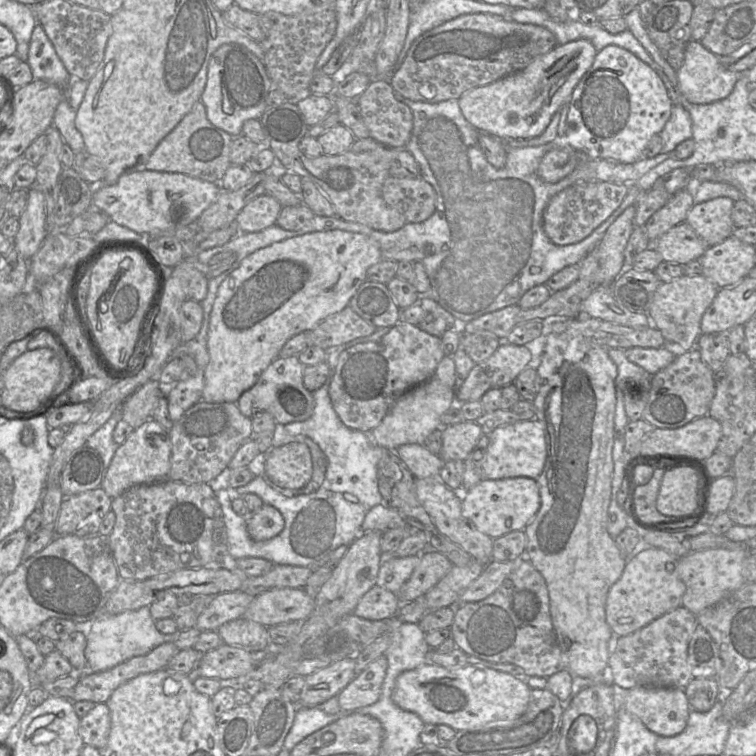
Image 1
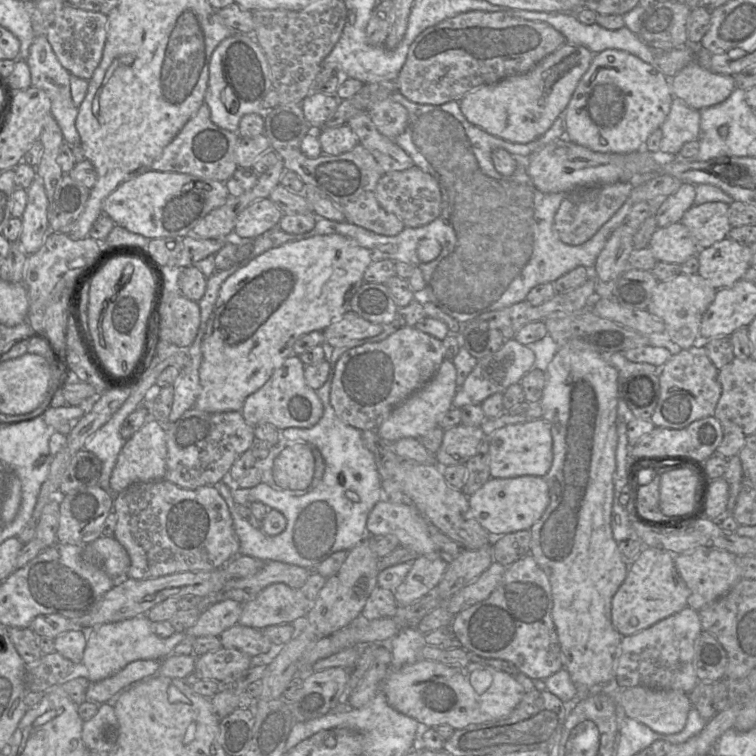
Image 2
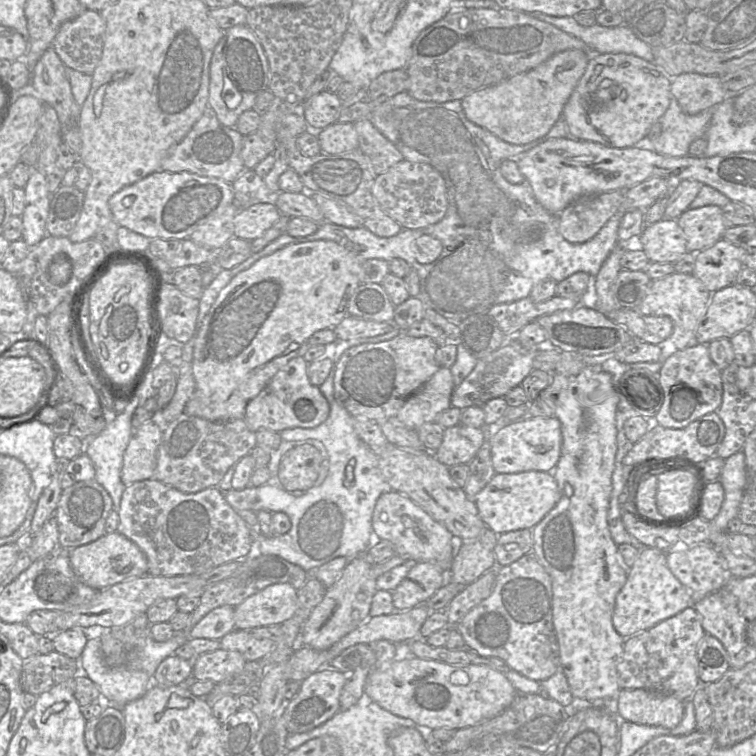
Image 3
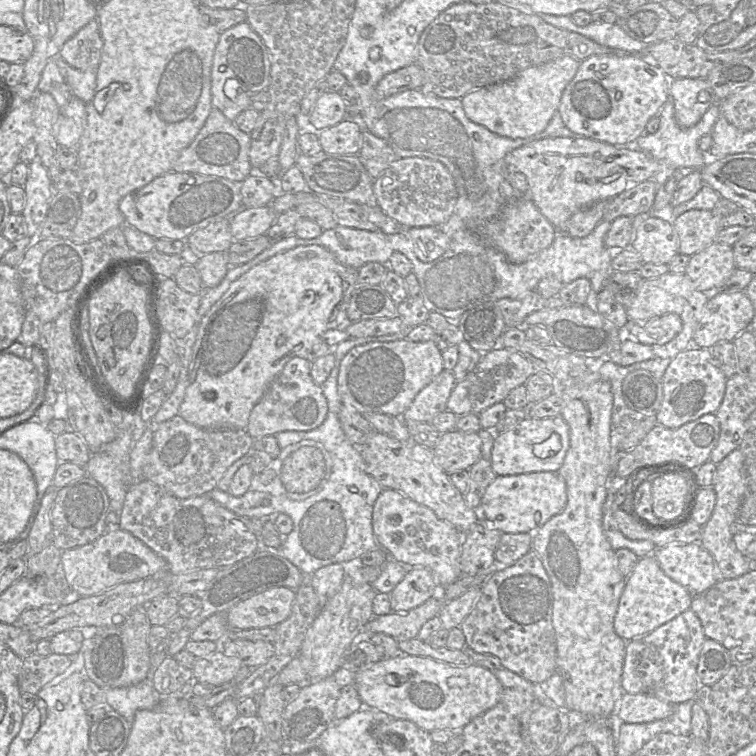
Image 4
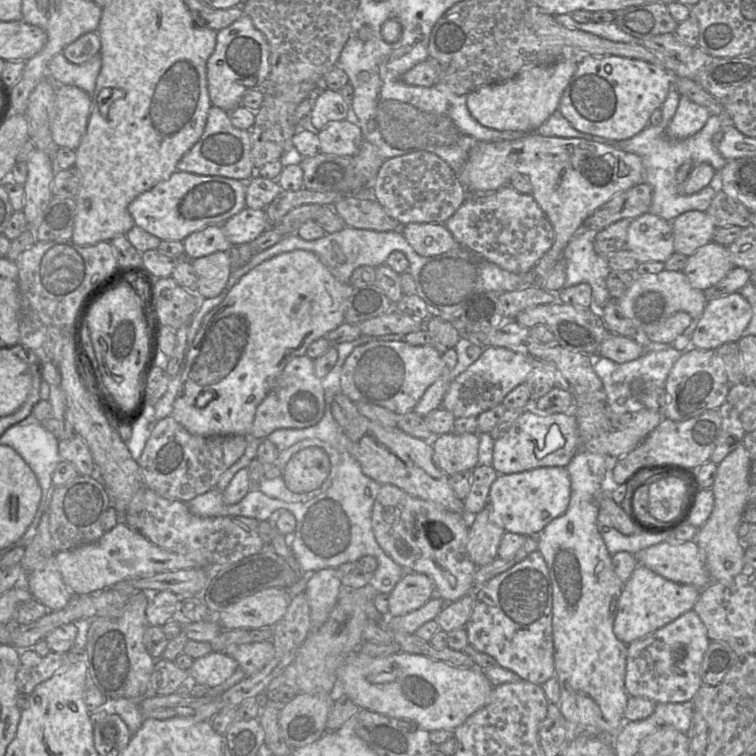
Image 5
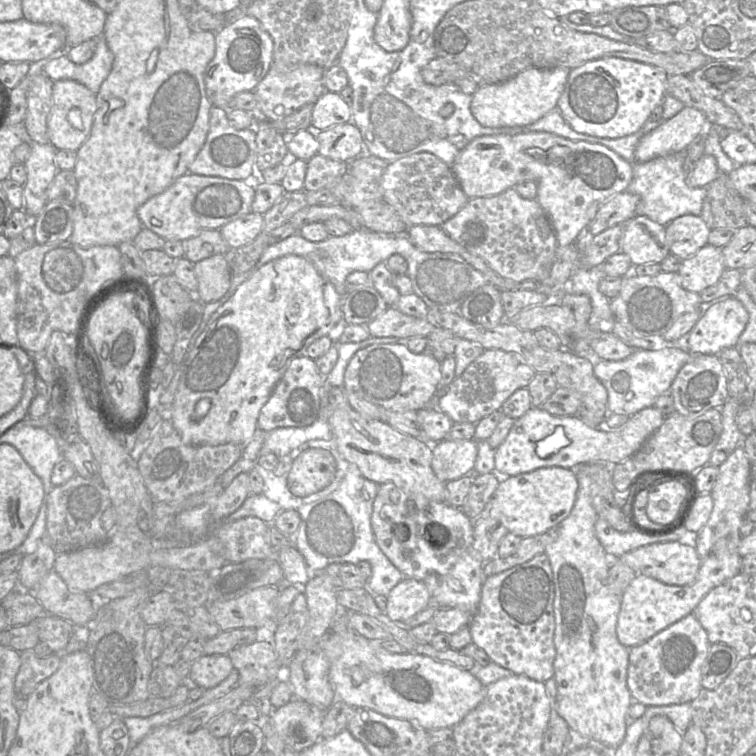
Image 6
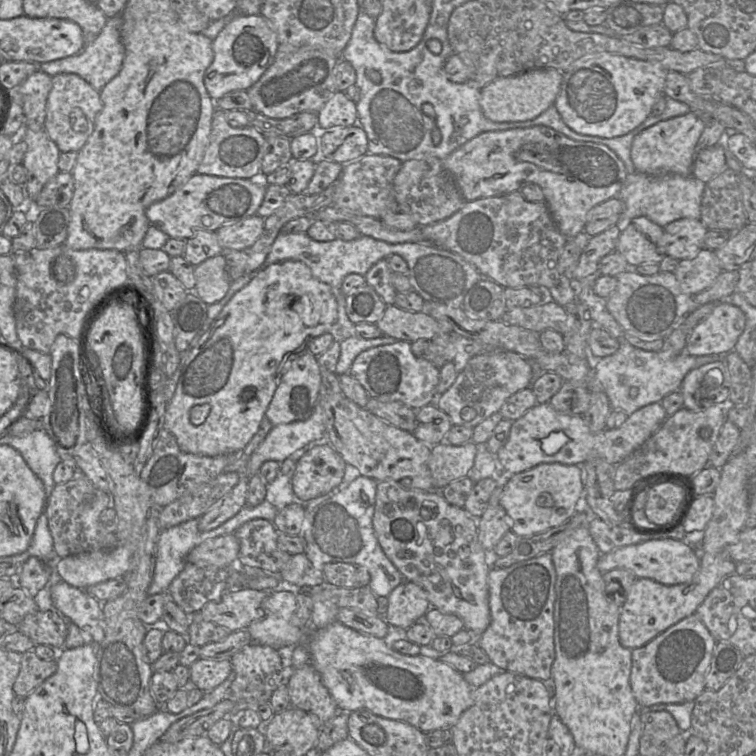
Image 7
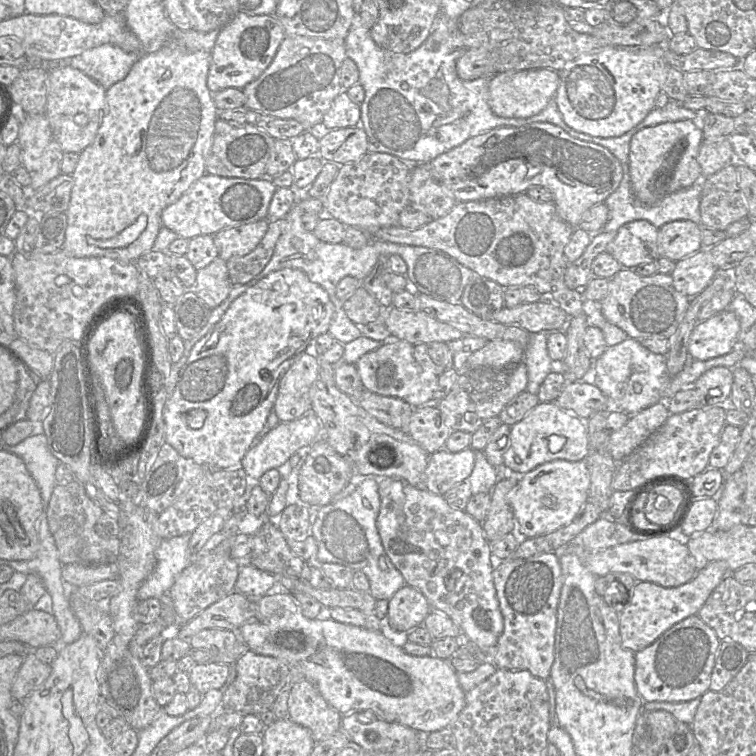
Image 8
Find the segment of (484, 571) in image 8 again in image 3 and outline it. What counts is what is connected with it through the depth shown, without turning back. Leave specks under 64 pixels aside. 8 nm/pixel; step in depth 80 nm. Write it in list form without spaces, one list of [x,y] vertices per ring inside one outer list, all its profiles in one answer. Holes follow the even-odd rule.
[[[392,490],[382,493],[373,510],[372,529],[375,538],[390,541],[394,545],[395,553],[407,561],[434,563],[445,573],[450,570],[453,560],[453,535],[407,496]]]

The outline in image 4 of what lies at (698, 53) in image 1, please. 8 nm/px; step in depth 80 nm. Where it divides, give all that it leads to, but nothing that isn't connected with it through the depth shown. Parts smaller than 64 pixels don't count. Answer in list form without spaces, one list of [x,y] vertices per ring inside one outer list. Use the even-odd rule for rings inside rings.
[[[706,78],[671,80],[669,95],[674,101],[675,120],[681,128],[696,125],[711,106],[720,105]]]

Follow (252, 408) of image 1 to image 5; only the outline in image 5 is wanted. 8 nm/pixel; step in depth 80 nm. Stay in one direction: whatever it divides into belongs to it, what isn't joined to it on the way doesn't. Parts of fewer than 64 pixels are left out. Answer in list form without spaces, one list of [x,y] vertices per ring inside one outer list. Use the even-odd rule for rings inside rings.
[[[306,355],[295,357],[287,363],[271,391],[258,405],[249,436],[265,439],[277,429],[314,426],[323,417],[324,410],[322,379],[315,373],[314,361]]]

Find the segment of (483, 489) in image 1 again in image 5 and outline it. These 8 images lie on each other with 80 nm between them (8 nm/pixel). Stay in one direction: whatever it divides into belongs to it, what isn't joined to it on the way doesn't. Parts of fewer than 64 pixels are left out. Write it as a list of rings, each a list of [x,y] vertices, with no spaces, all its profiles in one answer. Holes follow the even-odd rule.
[[[541,467],[519,473],[499,475],[491,485],[488,504],[491,519],[506,532],[524,536],[538,534],[553,519],[563,515],[570,502],[571,480],[566,467]]]

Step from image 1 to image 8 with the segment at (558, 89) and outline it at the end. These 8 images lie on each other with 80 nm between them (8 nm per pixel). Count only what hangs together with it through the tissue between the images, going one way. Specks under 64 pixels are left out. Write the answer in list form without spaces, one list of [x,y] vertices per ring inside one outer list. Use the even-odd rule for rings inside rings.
[[[550,68],[509,70],[493,75],[489,81],[488,104],[503,118],[528,118],[540,113],[555,97],[560,83],[558,71]]]

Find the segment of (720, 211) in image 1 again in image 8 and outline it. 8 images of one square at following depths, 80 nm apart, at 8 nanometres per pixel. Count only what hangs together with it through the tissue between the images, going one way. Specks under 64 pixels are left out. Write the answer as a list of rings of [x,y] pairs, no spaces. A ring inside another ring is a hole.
[[[675,220],[659,228],[661,257],[677,262],[702,249],[702,229],[691,220]]]

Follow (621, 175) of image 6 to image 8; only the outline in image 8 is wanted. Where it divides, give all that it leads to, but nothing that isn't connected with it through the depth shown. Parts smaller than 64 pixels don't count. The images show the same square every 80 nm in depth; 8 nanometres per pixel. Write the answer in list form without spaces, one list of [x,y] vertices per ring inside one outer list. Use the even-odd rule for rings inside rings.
[[[532,122],[519,127],[498,127],[469,138],[429,163],[432,176],[448,189],[457,202],[488,200],[526,193],[531,186],[542,186],[554,195],[558,215],[576,228],[583,214],[591,207],[604,203],[619,186],[623,170],[620,161],[605,147],[569,135],[549,122]]]

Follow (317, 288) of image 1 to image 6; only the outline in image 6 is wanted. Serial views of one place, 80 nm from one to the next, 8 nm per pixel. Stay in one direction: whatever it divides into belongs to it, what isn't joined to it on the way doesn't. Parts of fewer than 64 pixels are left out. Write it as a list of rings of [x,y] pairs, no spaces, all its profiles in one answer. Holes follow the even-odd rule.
[[[287,255],[266,263],[243,282],[234,295],[211,315],[196,341],[193,344],[189,342],[184,359],[178,365],[181,370],[181,378],[166,418],[170,419],[182,441],[187,445],[220,445],[226,443],[245,445],[253,437],[257,429],[257,420],[261,408],[270,398],[290,362],[295,358],[307,356],[307,348],[310,344],[323,336],[330,336],[335,343],[345,325],[343,321],[343,297],[337,293],[331,282],[318,273],[310,261],[298,255]]]

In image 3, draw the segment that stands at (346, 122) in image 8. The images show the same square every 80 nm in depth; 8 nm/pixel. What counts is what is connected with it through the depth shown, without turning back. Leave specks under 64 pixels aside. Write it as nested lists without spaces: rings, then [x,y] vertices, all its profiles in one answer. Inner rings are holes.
[[[322,91],[304,102],[304,115],[308,124],[324,129],[337,122],[342,101],[336,93]]]

